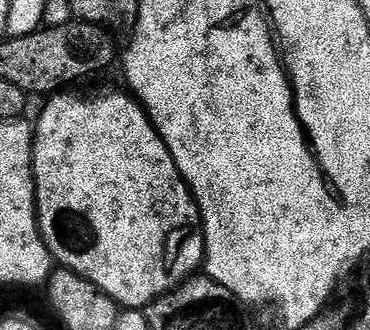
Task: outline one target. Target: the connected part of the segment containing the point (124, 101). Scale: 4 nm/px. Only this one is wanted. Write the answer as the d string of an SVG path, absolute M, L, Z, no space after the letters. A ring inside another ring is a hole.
M63 90L58 94L52 95L46 101L47 104L43 108L43 113L39 116L39 121L34 121L33 124L33 163L35 166L35 206L39 213L39 232L43 236L43 241L46 242L47 248L51 251L52 257L62 267L67 268L70 272L76 272L81 278L85 278L89 282L93 282L93 286L97 286L103 291L110 300L114 300L116 304L122 306L127 310L143 310L148 306L146 304L154 305L160 296L166 292L173 292L185 280L190 280L204 267L205 257L207 255L207 247L205 246L205 238L203 237L203 217L199 215L199 208L191 195L191 190L188 188L187 183L183 181L183 176L177 170L173 154L169 154L169 150L165 146L165 142L161 138L161 134L155 129L155 124L147 116L147 111L143 109L143 105L135 99L134 96L123 92L111 92L108 96L95 96L92 100L82 100L79 96L74 96L71 90Z

